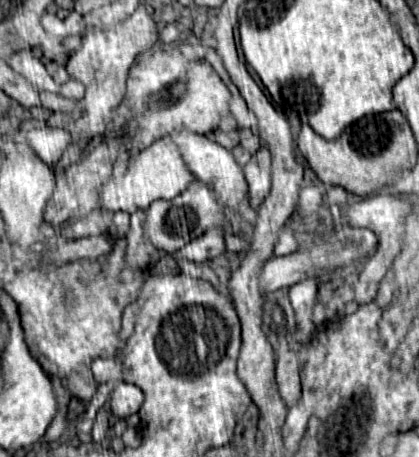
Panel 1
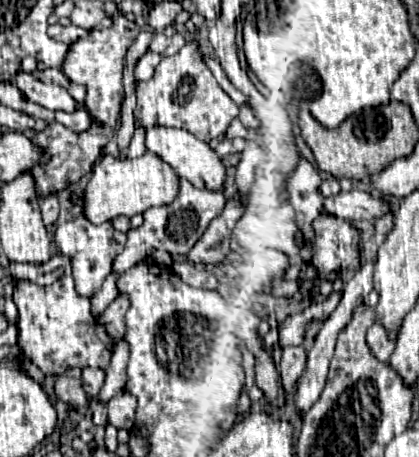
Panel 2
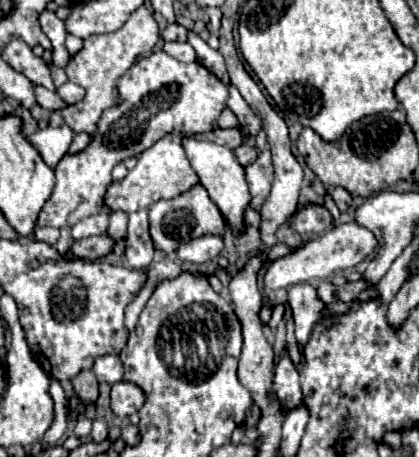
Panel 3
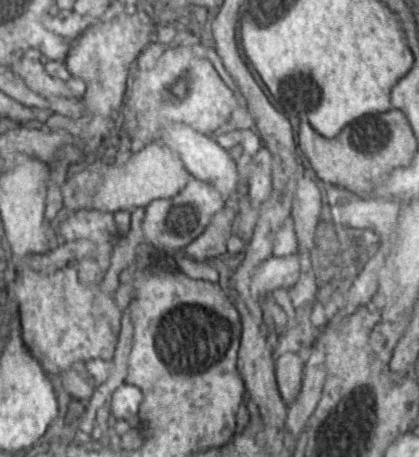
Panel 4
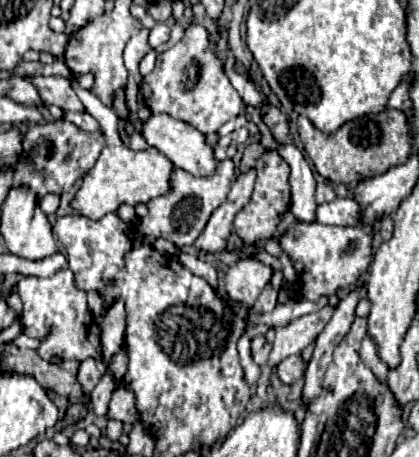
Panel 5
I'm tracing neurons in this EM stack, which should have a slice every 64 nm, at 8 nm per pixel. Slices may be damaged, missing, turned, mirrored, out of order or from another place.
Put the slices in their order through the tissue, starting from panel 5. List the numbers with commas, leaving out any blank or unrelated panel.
5, 2, 4, 1, 3

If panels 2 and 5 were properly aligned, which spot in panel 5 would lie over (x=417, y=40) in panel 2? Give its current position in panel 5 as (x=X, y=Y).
(x=415, y=48)

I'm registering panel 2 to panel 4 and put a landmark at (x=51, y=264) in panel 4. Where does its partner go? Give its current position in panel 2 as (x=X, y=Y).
(x=49, y=272)

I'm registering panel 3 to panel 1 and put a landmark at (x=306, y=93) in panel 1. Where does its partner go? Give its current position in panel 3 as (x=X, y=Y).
(x=306, y=93)

